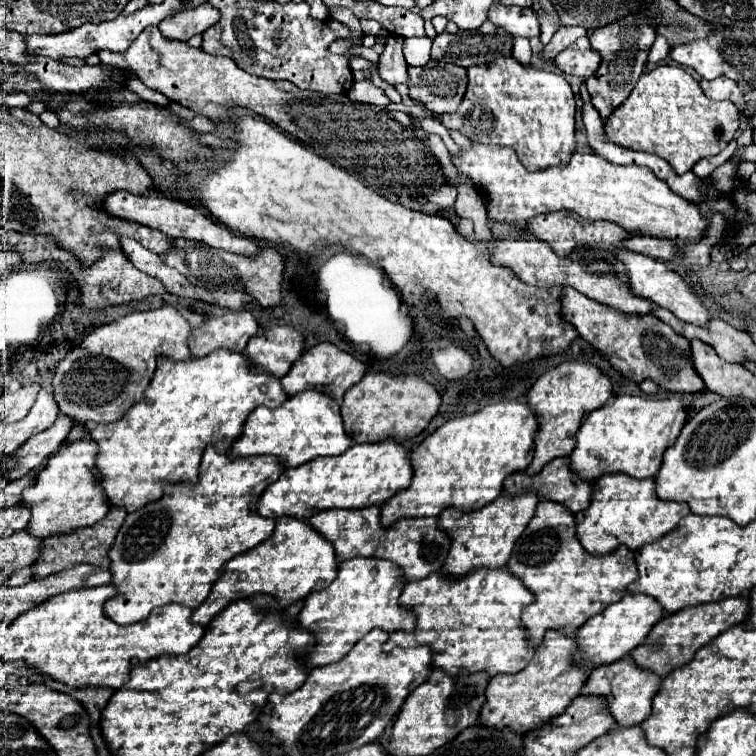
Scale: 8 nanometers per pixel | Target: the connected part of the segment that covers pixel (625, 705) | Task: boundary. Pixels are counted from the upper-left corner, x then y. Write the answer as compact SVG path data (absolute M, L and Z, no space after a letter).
M624 655L622 659L614 661L614 663L606 663L600 667L594 667L586 687L582 689L582 693L594 693L594 695L604 695L610 703L610 711L614 715L614 719L624 725L640 725L652 711L652 699L654 695L660 691L662 687L662 679L660 675L652 675L650 669L642 669L636 665L636 661L630 655Z

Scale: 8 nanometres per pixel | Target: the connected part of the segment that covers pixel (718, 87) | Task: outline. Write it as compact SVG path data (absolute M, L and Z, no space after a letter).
M716 77L716 79L702 79L700 81L704 93L710 99L730 99L732 103L736 103L736 107L744 113L748 109L748 103L744 101L744 93L738 89L736 81L728 79L728 77Z

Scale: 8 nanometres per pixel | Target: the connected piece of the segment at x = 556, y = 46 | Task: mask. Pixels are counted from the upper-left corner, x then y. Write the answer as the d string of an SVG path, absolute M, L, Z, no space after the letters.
M560 27L554 33L552 41L542 49L542 55L546 59L554 59L562 49L566 49L568 45L572 45L572 41L576 41L576 39L580 39L584 35L588 35L588 31L584 27Z

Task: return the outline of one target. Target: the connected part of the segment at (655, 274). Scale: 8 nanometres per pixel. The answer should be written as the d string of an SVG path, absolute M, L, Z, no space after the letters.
M616 249L612 251L612 255L616 255L616 259L624 265L626 269L626 277L628 277L628 285L630 285L630 291L636 295L636 297L642 297L642 299L648 299L652 303L656 303L658 307L664 307L668 311L672 311L678 319L682 321L688 321L692 325L704 325L708 323L708 319L712 317L708 313L708 309L700 303L700 299L696 297L696 293L690 289L690 285L680 277L676 275L672 269L668 269L662 261L654 259L654 257L648 257L648 255L642 255L642 253L634 253L634 251L628 251L628 249Z

